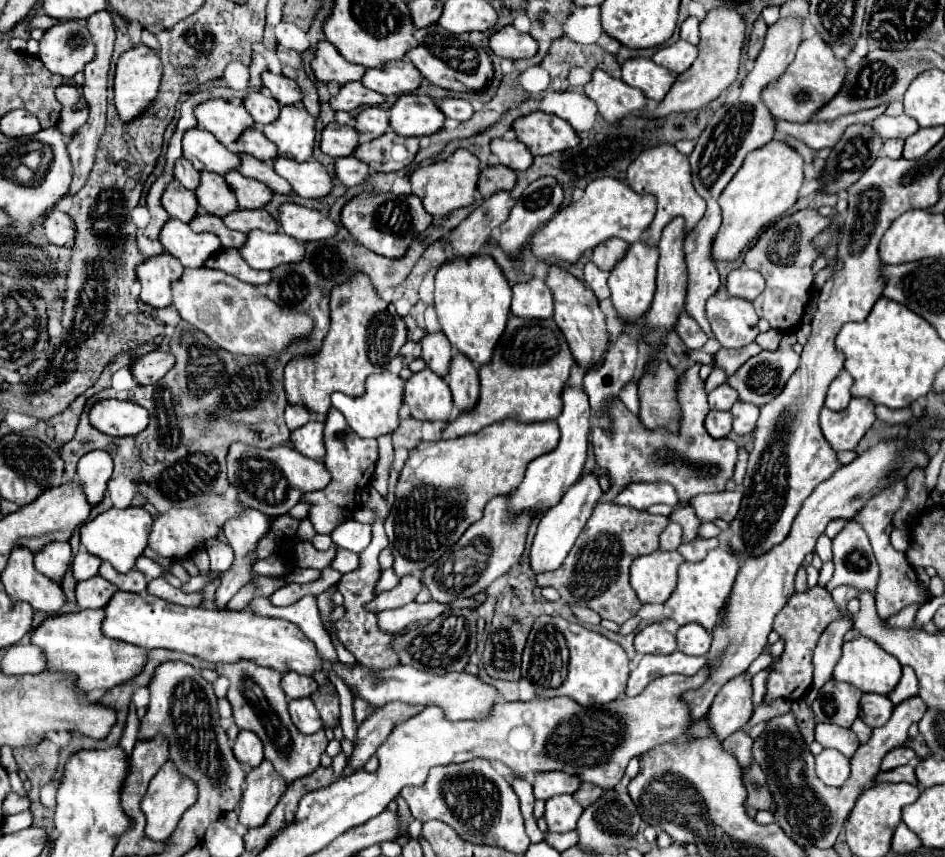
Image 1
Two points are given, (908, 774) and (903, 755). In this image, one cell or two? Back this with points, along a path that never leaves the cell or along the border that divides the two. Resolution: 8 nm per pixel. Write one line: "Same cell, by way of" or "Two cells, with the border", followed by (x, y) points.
Two cells, with the border (880, 770), (892, 771), (893, 769), (895, 769), (895, 767), (913, 764)

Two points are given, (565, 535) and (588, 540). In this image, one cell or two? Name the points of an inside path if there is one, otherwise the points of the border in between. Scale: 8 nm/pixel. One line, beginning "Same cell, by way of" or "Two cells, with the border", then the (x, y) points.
Two cells, with the border (536, 576), (541, 573), (556, 571), (561, 567), (597, 505)

